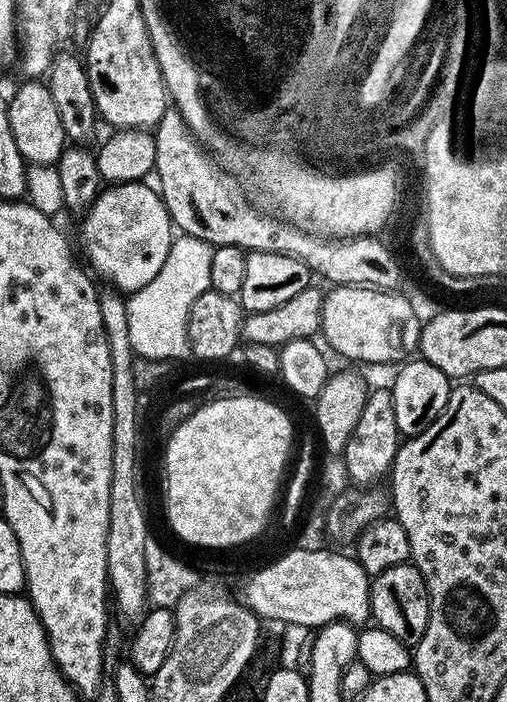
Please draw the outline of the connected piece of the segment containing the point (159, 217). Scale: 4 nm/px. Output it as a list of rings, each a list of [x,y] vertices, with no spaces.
[[[113,183],[105,187],[87,209],[88,217],[84,220],[84,248],[92,259],[92,264],[109,280],[113,289],[124,294],[137,292],[158,270],[162,270],[162,262],[166,262],[166,254],[172,245],[174,225],[168,216],[164,201],[160,199],[155,187],[147,188],[147,183]]]

